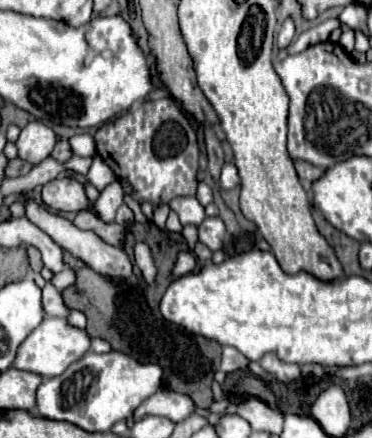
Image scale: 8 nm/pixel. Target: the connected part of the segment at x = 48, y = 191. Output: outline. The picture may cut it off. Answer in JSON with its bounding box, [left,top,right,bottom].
[43,178,93,212]

